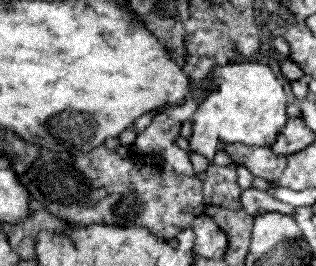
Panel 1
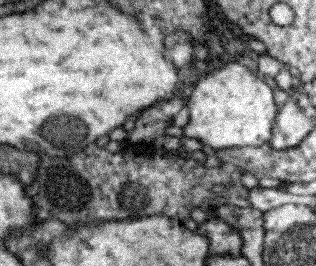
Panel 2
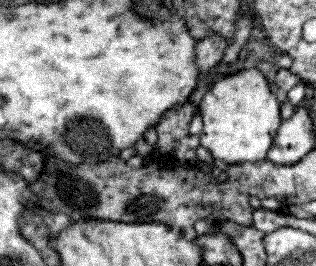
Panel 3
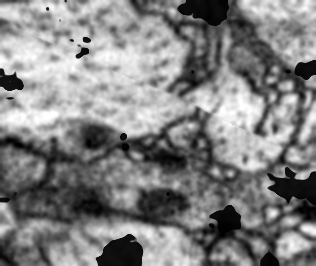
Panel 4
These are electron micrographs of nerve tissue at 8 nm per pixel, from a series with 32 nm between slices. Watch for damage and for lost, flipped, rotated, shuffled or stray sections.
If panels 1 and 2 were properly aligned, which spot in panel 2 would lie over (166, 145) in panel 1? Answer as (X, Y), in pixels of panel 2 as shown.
(156, 135)

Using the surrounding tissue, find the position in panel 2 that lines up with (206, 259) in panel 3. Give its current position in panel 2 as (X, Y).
(211, 247)

